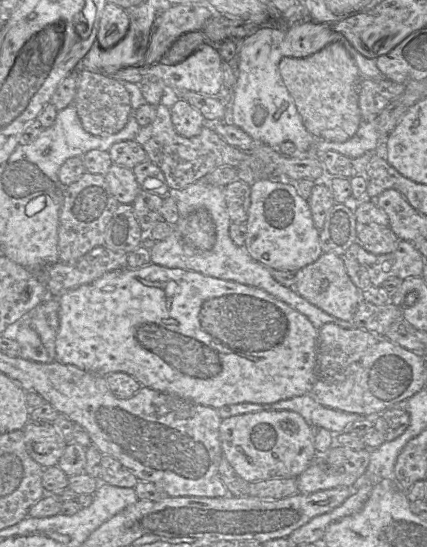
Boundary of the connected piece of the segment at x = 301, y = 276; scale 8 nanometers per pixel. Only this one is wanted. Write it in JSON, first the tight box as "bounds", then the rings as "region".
{"bounds":[294,253,362,321],"region":[[[322,253],[314,262],[296,271],[294,290],[327,314],[344,321],[352,321],[362,299],[359,290],[347,273],[343,258],[334,253]]]}

